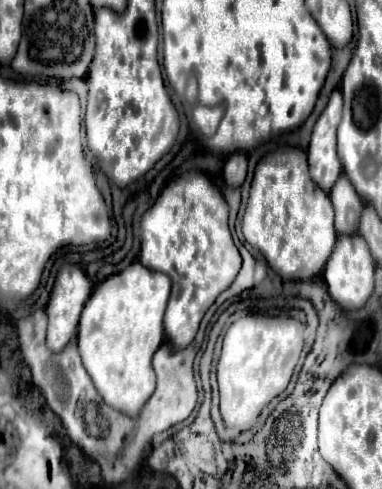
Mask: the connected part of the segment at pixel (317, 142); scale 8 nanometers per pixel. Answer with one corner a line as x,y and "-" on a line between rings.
334,90
330,96
328,106
320,114
310,148
308,148
308,166
310,176
318,188
324,192
330,192
338,176
342,174
342,164
336,154
336,128
342,118
342,94
340,90

